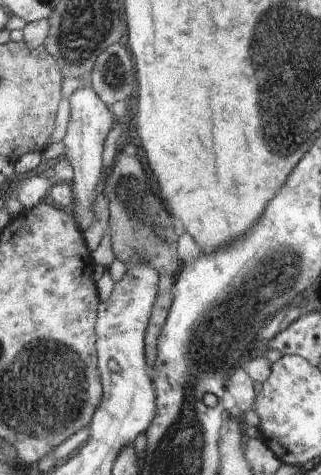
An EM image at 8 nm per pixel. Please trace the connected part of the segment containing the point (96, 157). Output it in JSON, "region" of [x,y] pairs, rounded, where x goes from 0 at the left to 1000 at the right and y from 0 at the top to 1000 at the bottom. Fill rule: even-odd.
{"region":[[[280,181],[240,185],[212,206],[218,223],[218,253],[206,274],[202,293],[193,297],[206,335],[221,343],[234,371],[221,379],[231,429],[231,463],[252,486],[268,486],[299,465],[296,415],[290,406],[308,381],[321,379],[318,349],[321,305],[333,282],[355,263],[352,236],[312,208],[296,189]]]}

